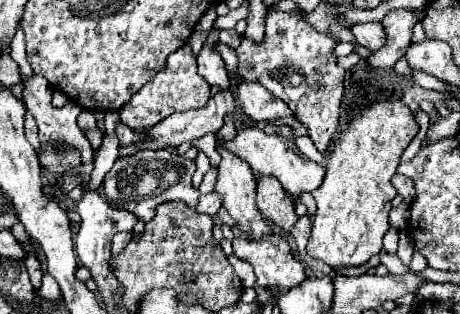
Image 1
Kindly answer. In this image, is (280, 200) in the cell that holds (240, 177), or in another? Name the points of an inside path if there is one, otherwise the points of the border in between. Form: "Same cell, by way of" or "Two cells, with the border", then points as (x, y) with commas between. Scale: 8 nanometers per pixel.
Two cells, with the border (257, 178), (256, 205), (261, 216), (270, 224)

